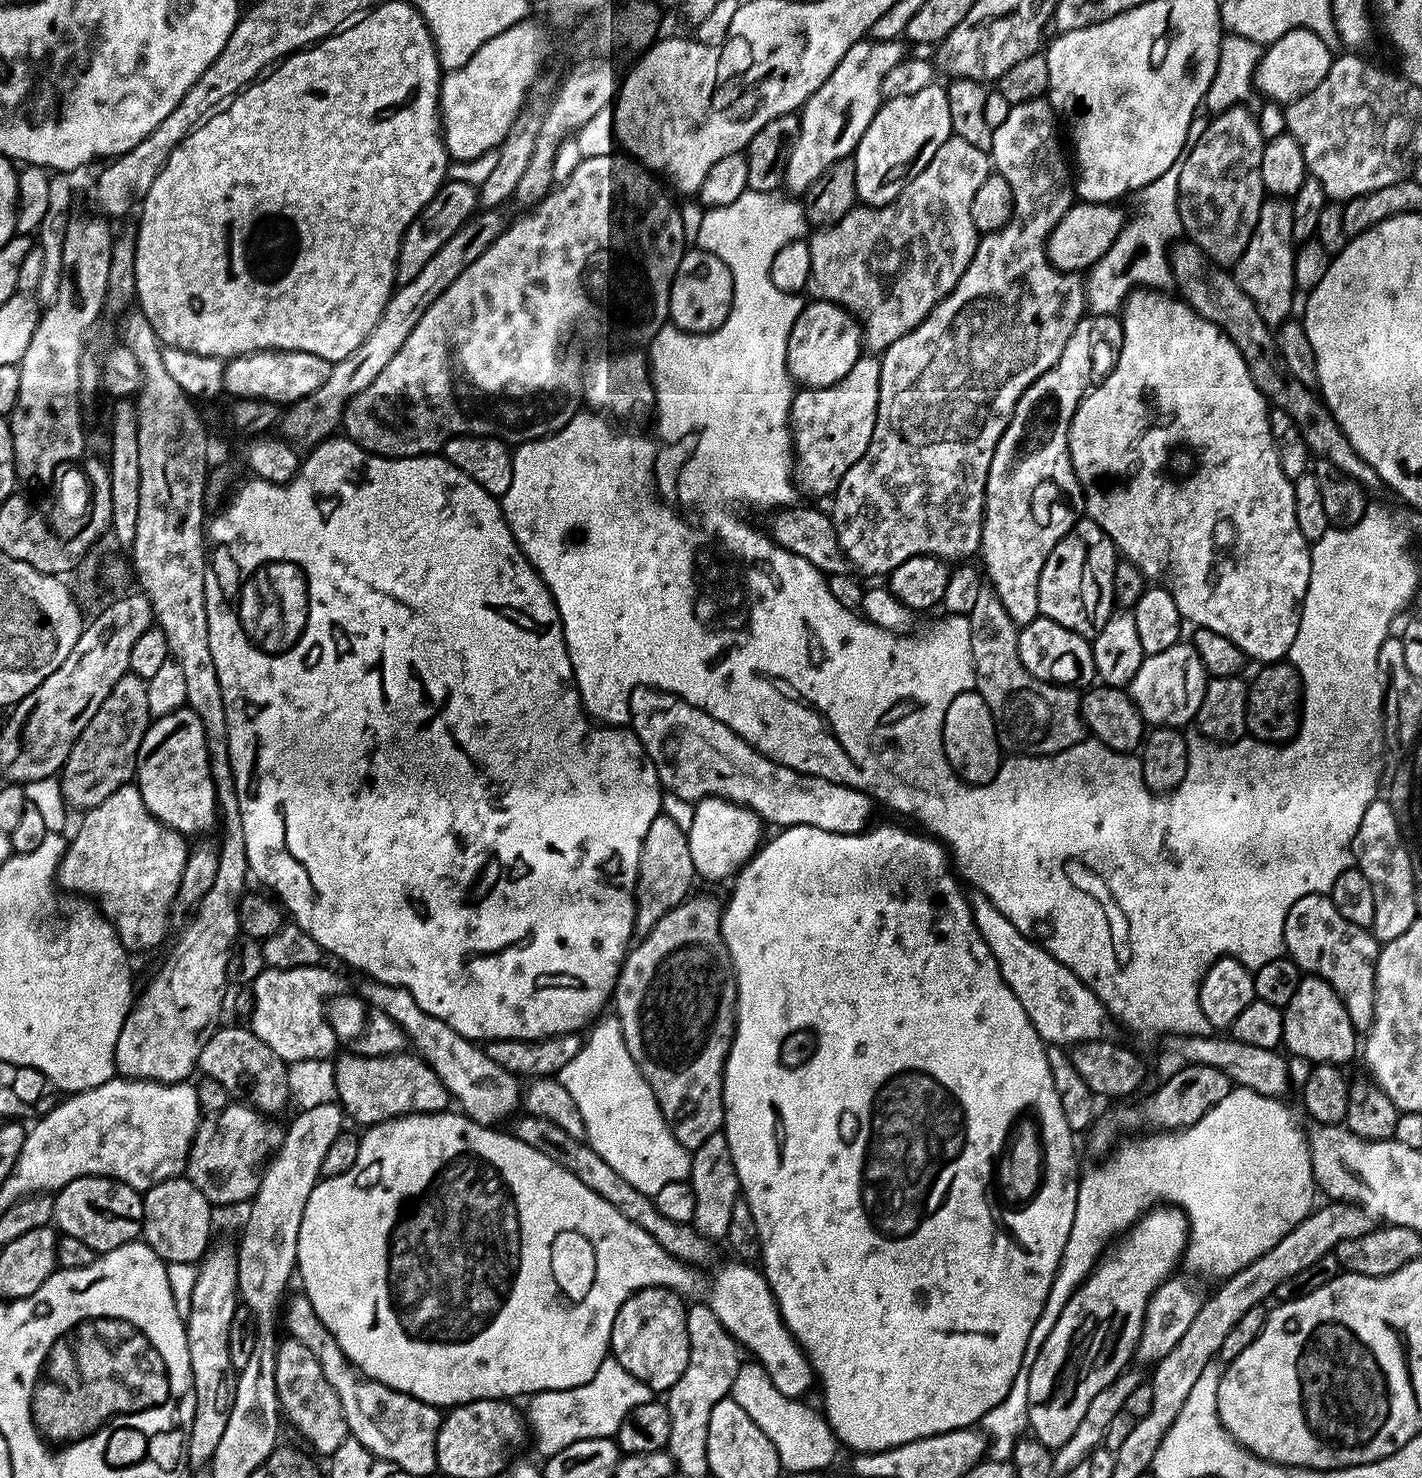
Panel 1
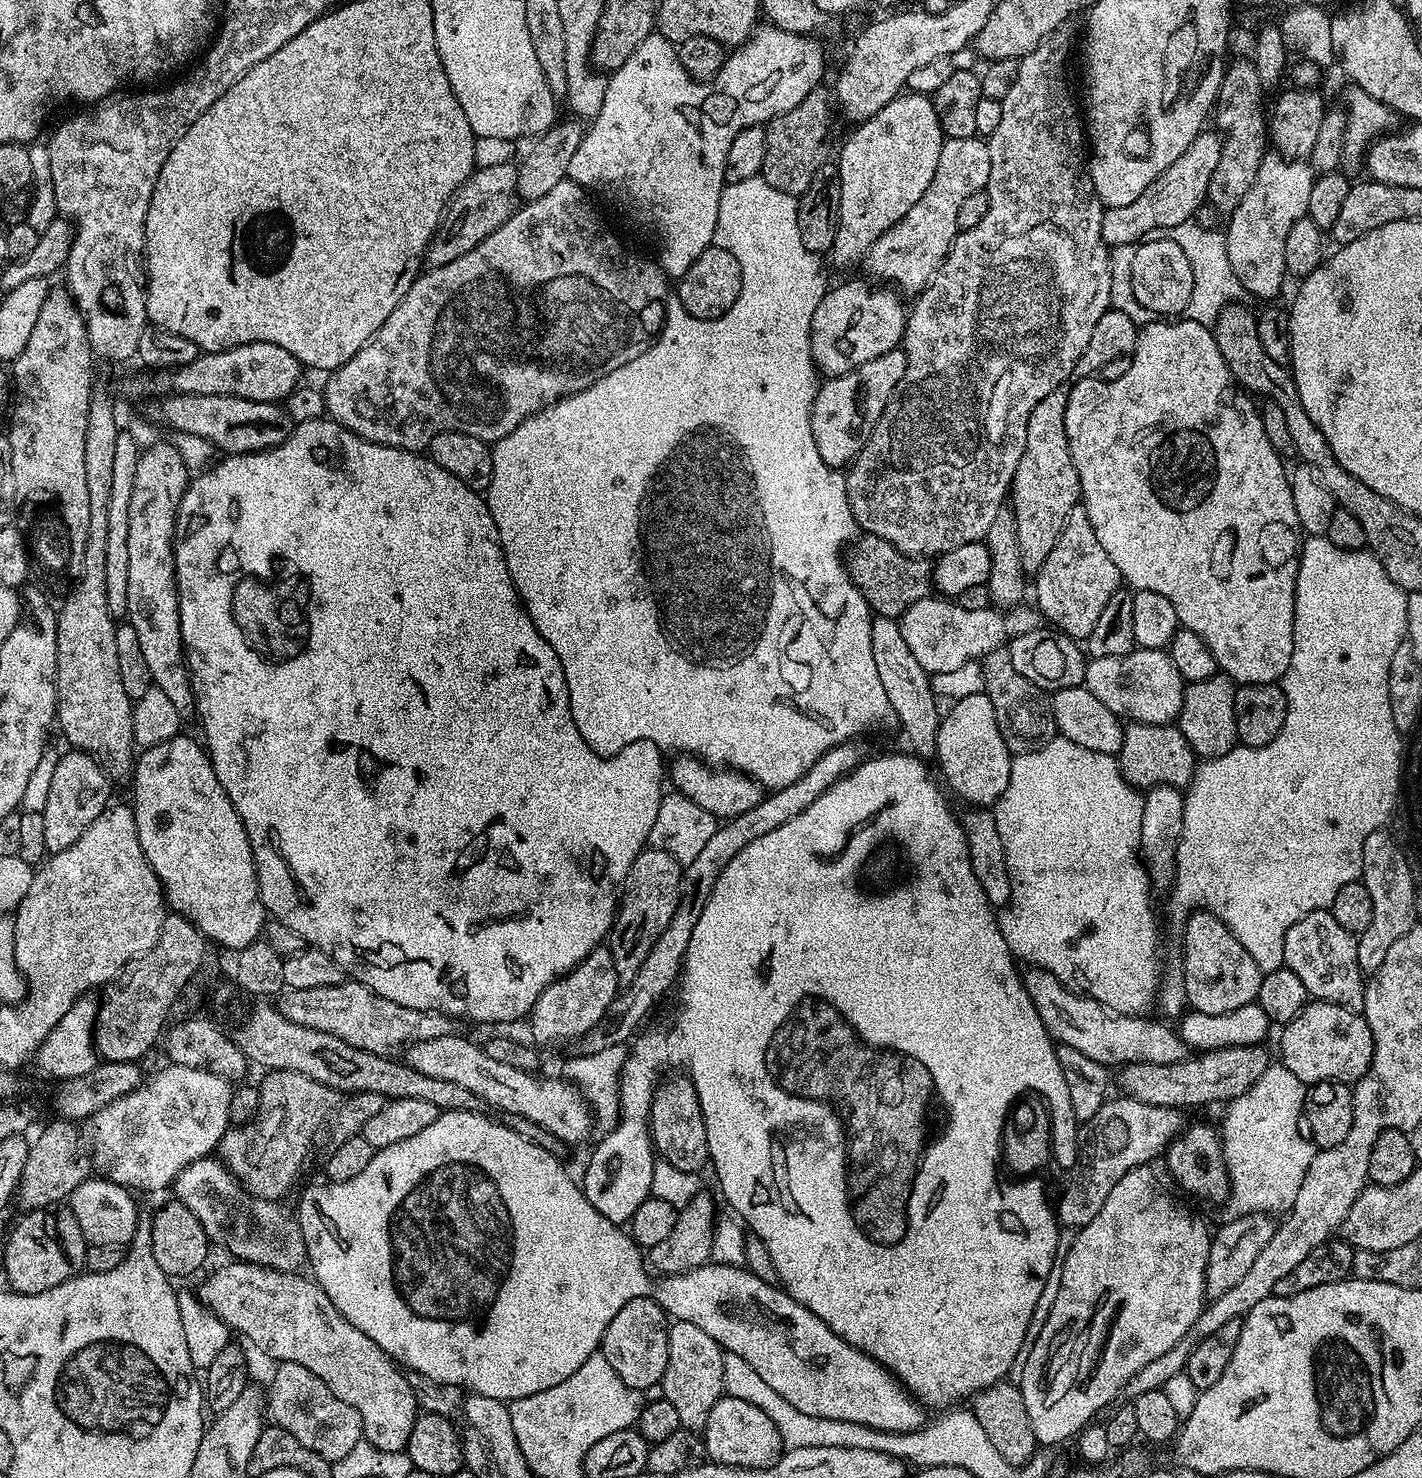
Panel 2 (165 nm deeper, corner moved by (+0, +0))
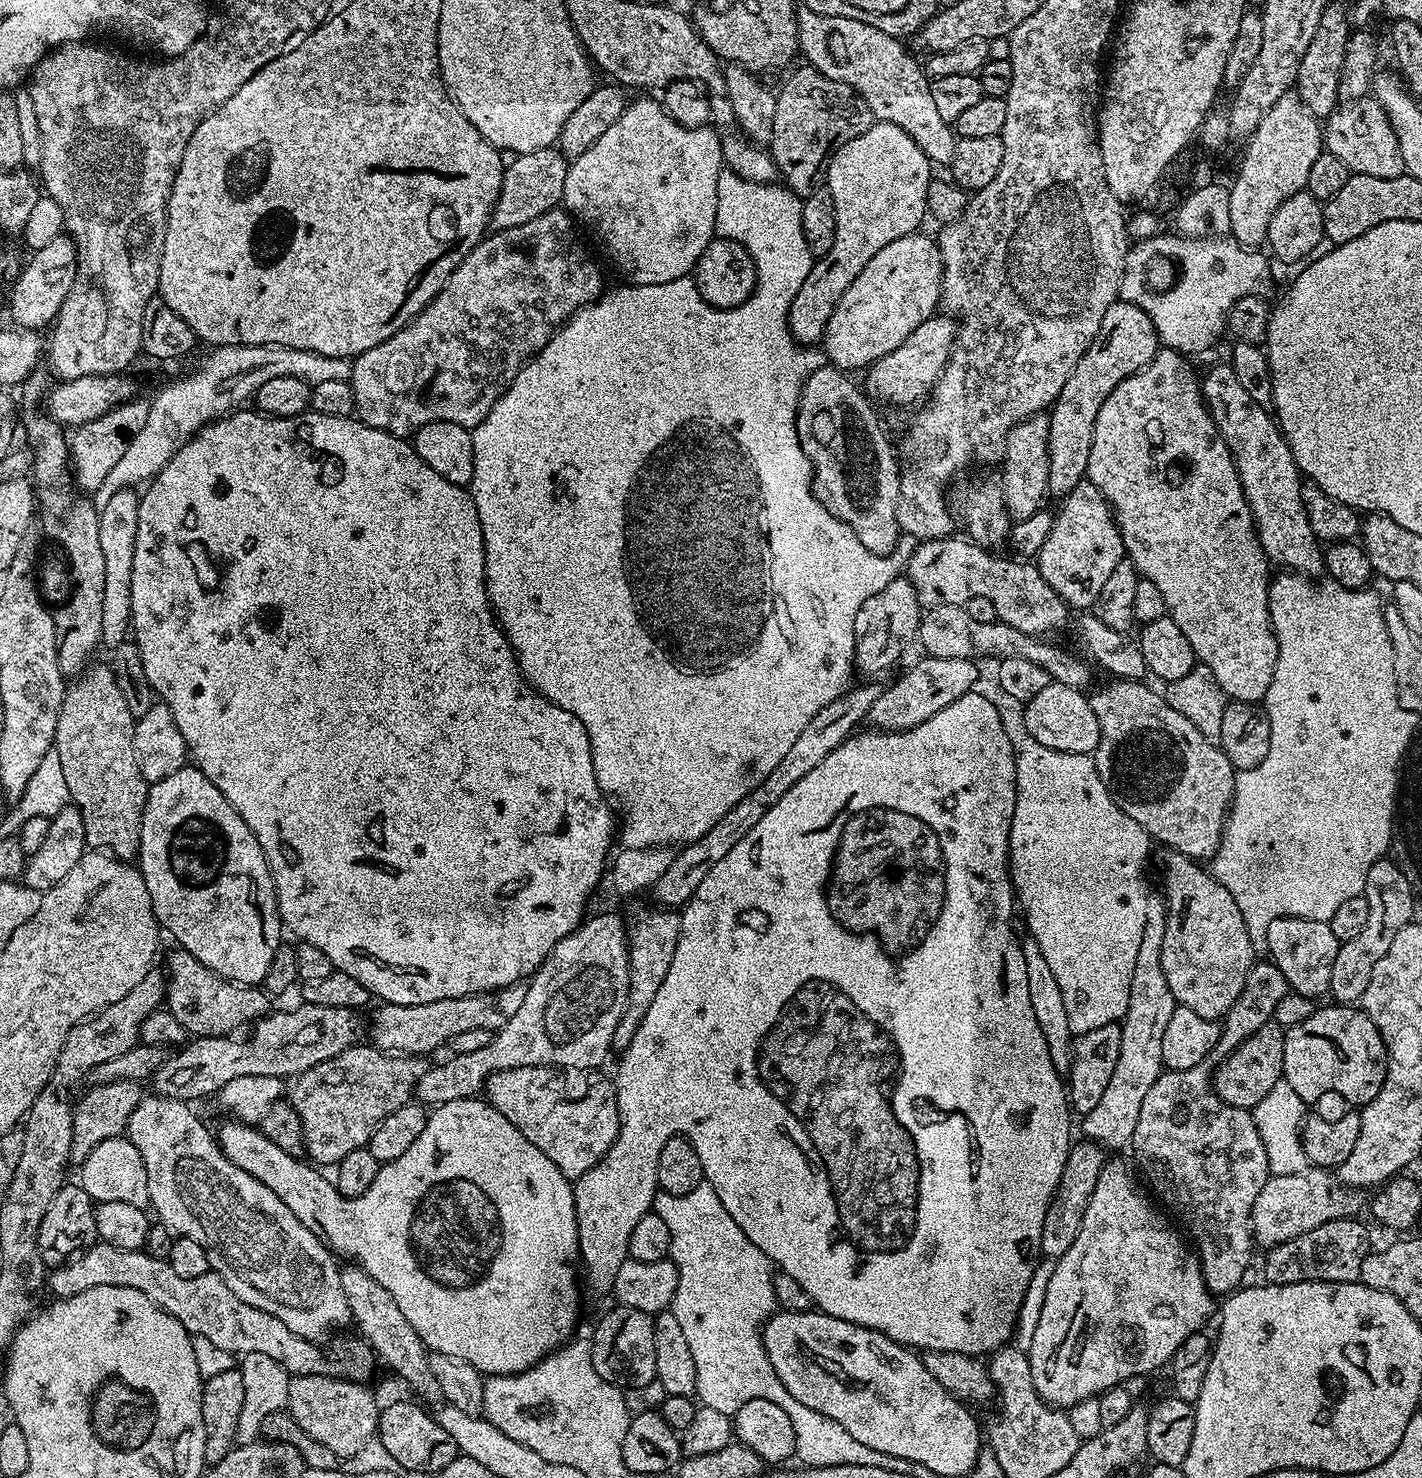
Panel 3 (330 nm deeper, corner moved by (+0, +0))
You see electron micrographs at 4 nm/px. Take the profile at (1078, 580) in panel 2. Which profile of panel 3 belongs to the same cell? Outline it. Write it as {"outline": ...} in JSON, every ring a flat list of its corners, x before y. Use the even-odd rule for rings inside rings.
{"outline":[[1087,478,1080,480,1078,486,1074,486,1074,490,1070,490,1070,494,1066,494,1060,501,1060,513,1055,513,1052,521,1052,529,1050,530,1050,538,1046,538,1046,542,1042,542,1042,550,1034,558,1036,569,1042,574,1042,578,1046,578,1046,582,1054,589,1054,594,1058,594,1058,598,1062,598,1068,604,1069,609,1084,608,1080,610,1088,610,1095,605,1099,592,1102,590,1102,585,1110,578,1114,566,1118,566,1118,562,1125,559,1124,543,1122,542,1122,534,1119,526,1116,525,1116,518,1112,514,1112,507,1106,502,1106,498,1102,494,1102,490,1098,490,1098,486,1091,484]]}

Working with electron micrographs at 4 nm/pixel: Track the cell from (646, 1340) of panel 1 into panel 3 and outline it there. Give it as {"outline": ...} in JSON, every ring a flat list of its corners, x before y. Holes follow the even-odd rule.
{"outline":[[623,1306,612,1309,596,1324,590,1333,594,1370,607,1384,615,1384,621,1390,644,1388,656,1379,656,1355,654,1354,654,1319,649,1313]]}

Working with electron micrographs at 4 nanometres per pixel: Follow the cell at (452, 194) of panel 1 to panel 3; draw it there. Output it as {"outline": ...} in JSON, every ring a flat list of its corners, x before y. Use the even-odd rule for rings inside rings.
{"outline":[[559,147,521,152,513,160,516,161,513,164,511,161,505,167,500,193,496,205,492,207,490,224,496,230,522,226,522,222,531,222,534,218,553,211,564,199,569,161,564,159,564,153]]}

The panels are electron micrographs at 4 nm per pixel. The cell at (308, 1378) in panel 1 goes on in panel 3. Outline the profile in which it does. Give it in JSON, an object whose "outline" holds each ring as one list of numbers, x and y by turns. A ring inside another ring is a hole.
{"outline":[[318,1374,292,1376,290,1379,287,1412,306,1434,310,1434,310,1438,314,1438,314,1442,322,1442,322,1446,334,1450,337,1458,354,1455,376,1436,380,1409,381,1405,376,1404,375,1394,365,1383]]}

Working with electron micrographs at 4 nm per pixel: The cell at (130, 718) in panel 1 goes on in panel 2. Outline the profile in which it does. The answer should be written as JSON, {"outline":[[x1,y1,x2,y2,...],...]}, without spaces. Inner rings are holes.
{"outline":[[68,750,68,753,61,755,54,766,54,778,50,781,50,798,46,798,44,807,44,821,46,822,46,846,48,852,61,852,78,838,102,814,104,809,109,807,108,783,110,777,104,771,99,760,89,756,87,752]]}

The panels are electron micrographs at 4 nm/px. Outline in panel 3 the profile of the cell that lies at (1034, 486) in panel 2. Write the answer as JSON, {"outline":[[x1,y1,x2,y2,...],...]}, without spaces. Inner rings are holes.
{"outline":[[1117,299,1116,303,1110,306,1110,310,1106,310,1106,315,1102,318,1102,326,1098,326,1098,334,1094,338,1094,342,1090,342,1086,354,1082,354,1078,366,1074,366,1070,378,1066,378,1066,386,1062,386,1056,403,1051,405,1048,416,1048,425,1050,426,1050,434,1048,435,1049,497,1063,498,1066,494,1070,494,1070,490,1074,490,1074,486,1078,486,1080,480,1085,479,1090,462,1090,442,1094,434,1094,418,1098,418,1098,410,1102,410,1102,402,1106,402,1106,398,1112,393,1114,386,1118,386,1118,382,1122,382,1130,374,1145,368,1154,359,1157,351,1158,341,1154,322,1150,322,1146,310]]}

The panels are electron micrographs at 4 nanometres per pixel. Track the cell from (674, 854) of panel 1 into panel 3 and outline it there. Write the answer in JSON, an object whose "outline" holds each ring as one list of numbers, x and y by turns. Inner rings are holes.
{"outline":[[663,907,640,908,626,924,628,933,628,997,622,1010,622,1018,618,1018,618,1026,614,1030,612,1047,622,1050,630,1046,630,1038,634,1038,634,1030,646,1018,646,1010,650,1010,650,1002,654,1002,654,994,658,994,658,986,666,982,666,970,670,970,670,962,674,962,674,946,678,946,680,933,680,912,665,910]]}

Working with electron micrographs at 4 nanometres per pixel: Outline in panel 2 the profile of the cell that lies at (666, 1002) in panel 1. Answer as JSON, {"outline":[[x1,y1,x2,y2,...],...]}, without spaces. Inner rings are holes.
{"outline":[[676,1074,673,1080,666,1080,657,1087,656,1095,652,1097,650,1131,655,1151,663,1159,668,1160,670,1166,678,1166,678,1170,699,1173,700,1167,703,1164,705,1167,709,1159,706,1122,702,1118,698,1094,687,1075]]}

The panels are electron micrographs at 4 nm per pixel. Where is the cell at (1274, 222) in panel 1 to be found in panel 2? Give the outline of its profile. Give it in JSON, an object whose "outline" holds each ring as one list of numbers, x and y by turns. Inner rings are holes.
{"outline":[[1272,150,1264,155,1254,178,1254,186,1246,190,1246,198,1227,217,1228,232,1224,236,1230,266,1241,289,1262,302,1275,301,1286,281,1286,237,1290,226,1307,216,1310,186,1314,179,1307,160,1288,160]]}

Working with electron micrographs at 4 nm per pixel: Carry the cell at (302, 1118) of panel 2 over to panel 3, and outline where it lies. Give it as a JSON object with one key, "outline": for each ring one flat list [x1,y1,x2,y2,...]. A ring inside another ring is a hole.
{"outline":[[361,1042,333,1060,318,1062,318,1066,291,1077,286,1084,286,1099,302,1118,307,1159,320,1166,334,1166,350,1150,365,1147,382,1118,413,1099,416,1083,425,1069,421,1057,384,1052]]}

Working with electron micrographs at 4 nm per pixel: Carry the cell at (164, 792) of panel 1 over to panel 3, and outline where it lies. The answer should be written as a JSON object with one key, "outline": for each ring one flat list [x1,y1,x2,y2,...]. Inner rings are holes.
{"outline":[[179,768,149,787,142,814,138,867,146,882,157,924,176,939,179,947,194,954,202,966,214,970,223,980,263,985,266,970,270,970,270,962,274,962,274,954,282,943,274,878,250,826,238,818,238,810,222,798,222,790,200,768]]}

